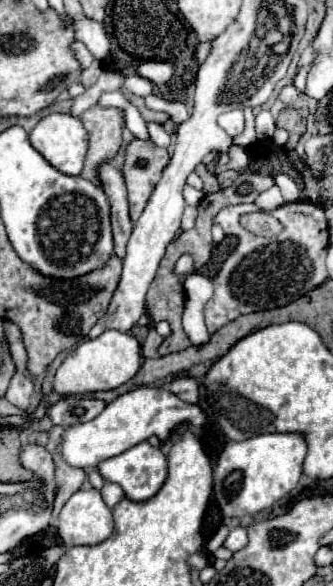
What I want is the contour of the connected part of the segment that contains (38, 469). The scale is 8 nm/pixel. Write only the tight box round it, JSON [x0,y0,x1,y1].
[20,443,54,485]

